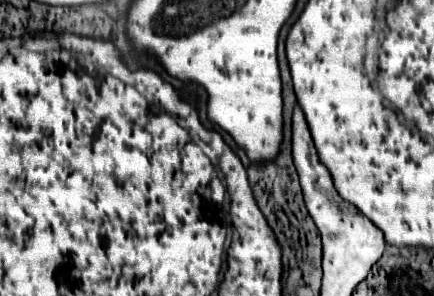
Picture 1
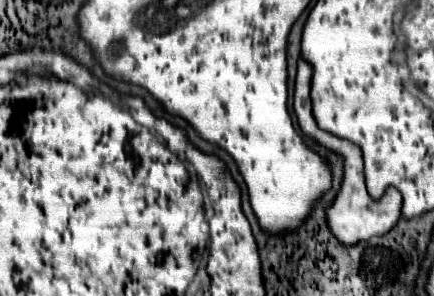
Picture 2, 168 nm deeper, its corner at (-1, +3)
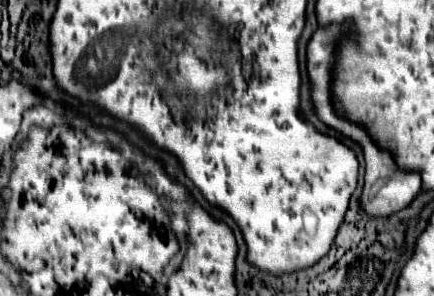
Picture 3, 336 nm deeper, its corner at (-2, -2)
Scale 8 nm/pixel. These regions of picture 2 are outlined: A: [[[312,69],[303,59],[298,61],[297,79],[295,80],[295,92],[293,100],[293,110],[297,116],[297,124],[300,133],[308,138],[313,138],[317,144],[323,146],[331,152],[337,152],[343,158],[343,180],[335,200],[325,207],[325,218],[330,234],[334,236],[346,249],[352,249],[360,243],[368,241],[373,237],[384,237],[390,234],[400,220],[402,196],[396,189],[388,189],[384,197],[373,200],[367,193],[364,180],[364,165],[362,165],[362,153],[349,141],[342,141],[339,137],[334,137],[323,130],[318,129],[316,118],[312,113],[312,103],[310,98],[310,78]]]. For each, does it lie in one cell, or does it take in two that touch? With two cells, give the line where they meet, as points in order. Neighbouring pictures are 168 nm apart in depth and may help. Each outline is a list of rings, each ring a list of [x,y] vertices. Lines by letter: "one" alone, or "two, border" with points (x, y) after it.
A: one

